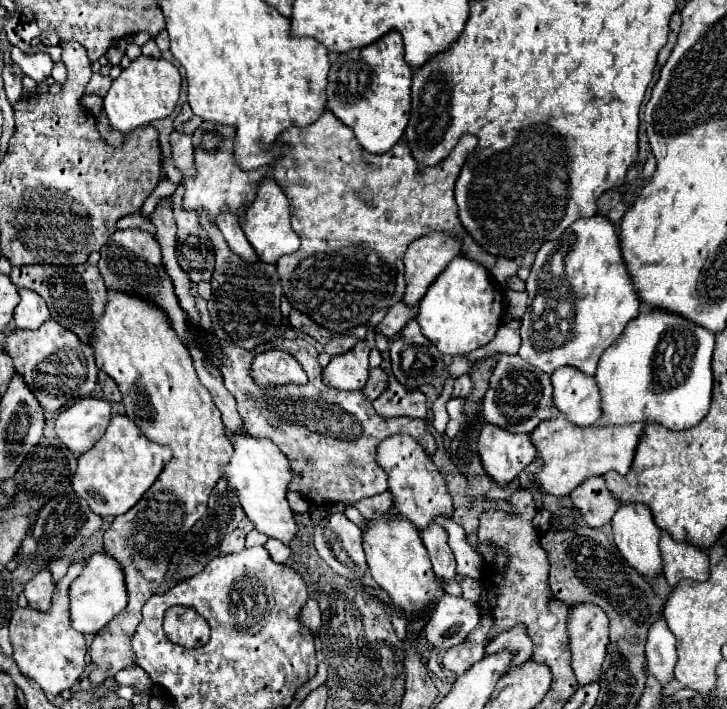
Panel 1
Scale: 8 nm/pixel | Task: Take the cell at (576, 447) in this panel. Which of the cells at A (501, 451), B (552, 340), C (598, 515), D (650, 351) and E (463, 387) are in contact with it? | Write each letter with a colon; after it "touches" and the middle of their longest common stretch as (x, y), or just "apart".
A: touches (532, 445)
B: apart
C: touches (583, 483)
D: touches (617, 425)
E: apart

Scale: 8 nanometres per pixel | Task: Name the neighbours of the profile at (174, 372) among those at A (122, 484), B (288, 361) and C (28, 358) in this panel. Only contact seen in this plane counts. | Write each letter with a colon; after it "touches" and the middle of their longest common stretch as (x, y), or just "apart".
A: touches (161, 469)
B: apart
C: touches (93, 356)

